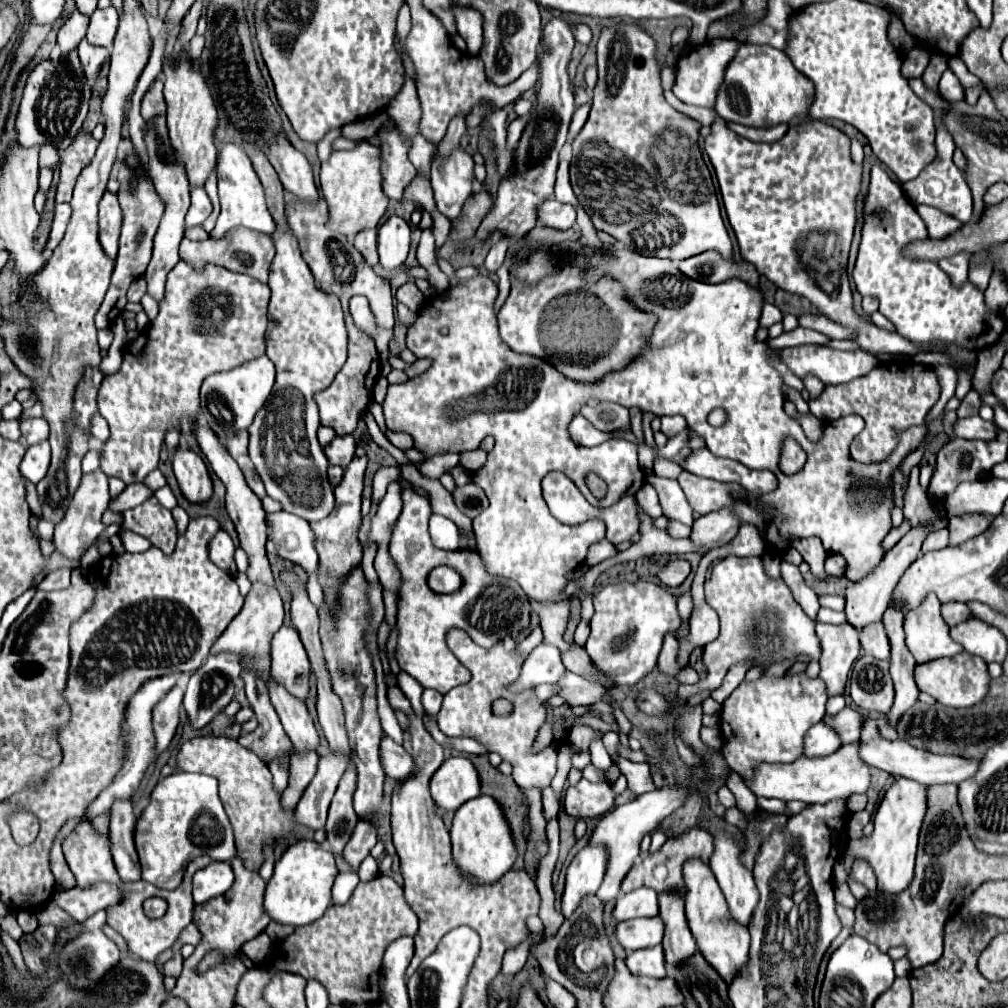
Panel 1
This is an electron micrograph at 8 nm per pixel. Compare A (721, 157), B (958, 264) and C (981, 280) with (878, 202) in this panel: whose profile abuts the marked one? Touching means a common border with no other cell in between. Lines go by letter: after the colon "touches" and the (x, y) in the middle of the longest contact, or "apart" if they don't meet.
A: touches (909, 340)
B: touches (943, 271)
C: touches (975, 285)

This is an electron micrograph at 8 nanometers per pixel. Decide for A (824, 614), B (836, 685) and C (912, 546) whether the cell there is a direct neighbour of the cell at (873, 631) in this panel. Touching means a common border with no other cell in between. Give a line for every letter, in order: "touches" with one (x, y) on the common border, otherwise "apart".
A: apart
B: touches (859, 642)
C: touches (870, 624)

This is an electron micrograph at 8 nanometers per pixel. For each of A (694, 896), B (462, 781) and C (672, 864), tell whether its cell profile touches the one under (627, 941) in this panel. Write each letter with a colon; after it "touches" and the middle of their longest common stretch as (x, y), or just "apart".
A: apart
B: apart
C: apart

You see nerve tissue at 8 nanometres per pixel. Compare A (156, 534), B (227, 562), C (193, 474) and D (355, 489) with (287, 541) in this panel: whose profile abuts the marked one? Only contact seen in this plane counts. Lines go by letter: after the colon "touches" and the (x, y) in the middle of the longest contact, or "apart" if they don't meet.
A: apart
B: apart
C: apart
D: touches (317, 555)

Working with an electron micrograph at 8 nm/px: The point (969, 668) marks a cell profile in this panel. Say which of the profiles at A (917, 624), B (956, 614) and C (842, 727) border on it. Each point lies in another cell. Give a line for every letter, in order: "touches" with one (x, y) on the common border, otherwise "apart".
A: touches (939, 657)
B: apart
C: apart

